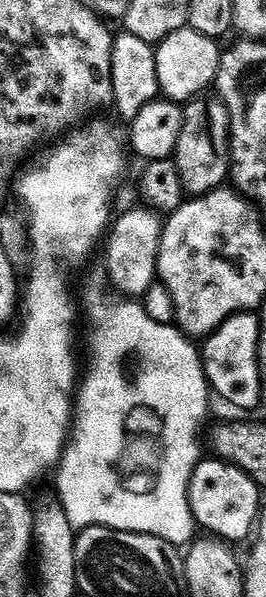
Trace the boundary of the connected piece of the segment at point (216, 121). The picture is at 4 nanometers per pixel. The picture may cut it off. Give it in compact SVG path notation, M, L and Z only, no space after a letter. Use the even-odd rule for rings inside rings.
M196 97L188 99L182 104L183 120L181 121L181 133L177 133L177 145L173 152L173 158L177 165L177 173L181 177L181 185L188 196L204 195L206 191L212 191L220 186L229 175L229 159L219 148L215 135L211 131L230 132L231 122L227 116L227 107L218 97Z

